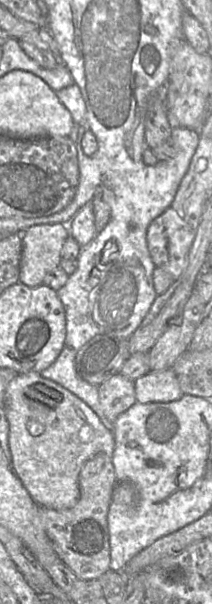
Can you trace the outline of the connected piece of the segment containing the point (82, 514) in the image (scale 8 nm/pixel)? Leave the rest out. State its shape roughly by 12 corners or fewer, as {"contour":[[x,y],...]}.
{"contour":[[112,458],[81,468],[74,507],[39,506],[56,554],[79,580],[109,570]]}

